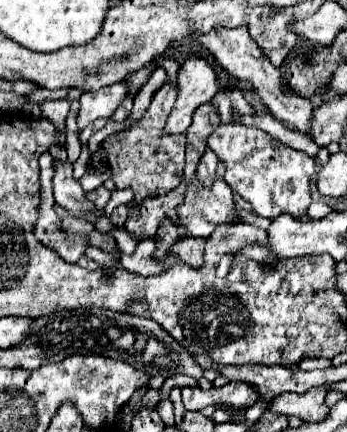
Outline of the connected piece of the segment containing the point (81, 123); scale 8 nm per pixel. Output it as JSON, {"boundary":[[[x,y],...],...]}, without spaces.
{"boundary":[[[126,81],[102,87],[94,93],[86,91],[80,97],[80,113],[78,113],[78,131],[82,131],[86,125],[90,125],[98,117],[110,117],[118,105],[122,105],[124,97],[130,93],[130,87]]]}

